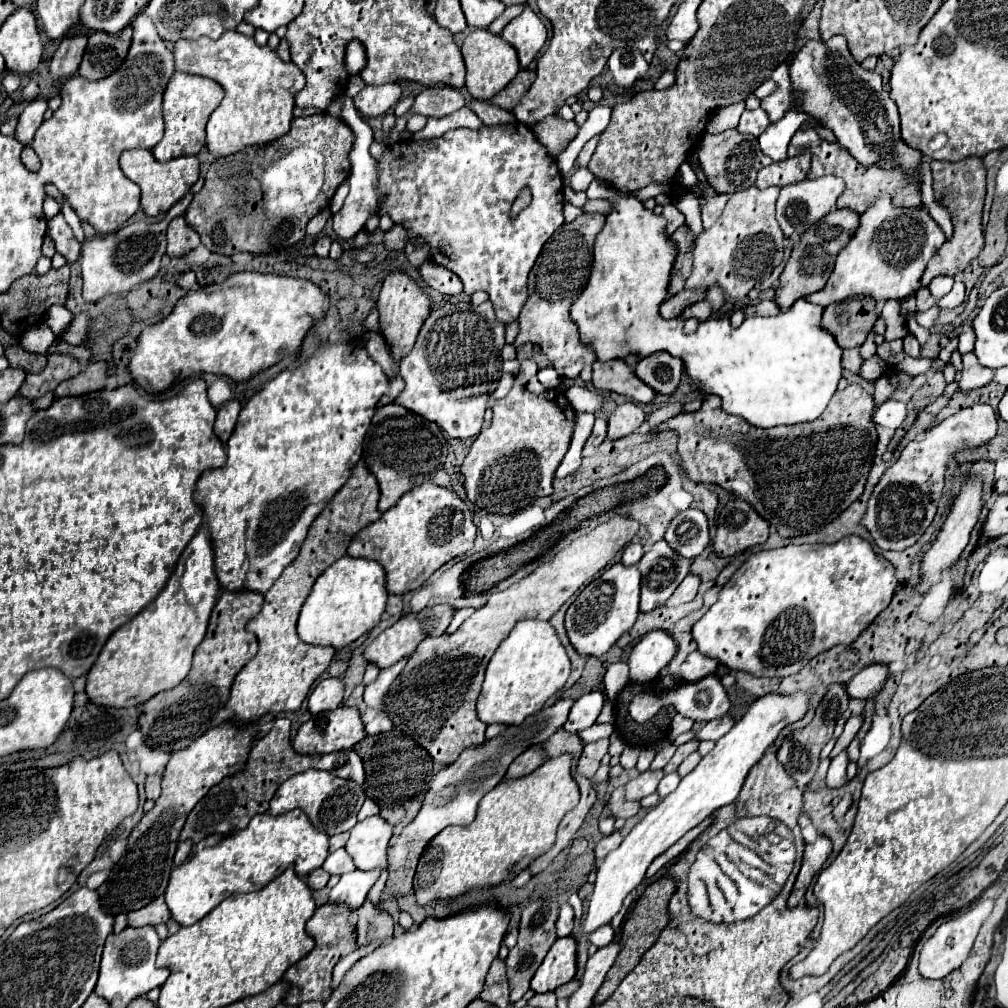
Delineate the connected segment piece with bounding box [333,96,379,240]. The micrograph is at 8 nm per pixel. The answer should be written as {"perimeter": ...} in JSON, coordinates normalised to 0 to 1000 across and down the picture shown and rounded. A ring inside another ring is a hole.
{"perimeter":[[[340,95],[340,99],[338,99],[338,117],[352,131],[354,139],[352,139],[350,149],[346,153],[346,159],[348,159],[348,173],[346,173],[348,190],[346,190],[340,206],[330,214],[330,228],[334,230],[336,236],[346,238],[346,236],[352,236],[352,232],[362,226],[364,216],[374,210],[374,204],[376,204],[376,192],[372,187],[372,171],[374,171],[372,163],[374,163],[374,159],[366,153],[366,143],[370,141],[370,131],[368,131],[366,123],[358,117],[354,107],[350,105],[350,97],[346,97],[346,95]]]}

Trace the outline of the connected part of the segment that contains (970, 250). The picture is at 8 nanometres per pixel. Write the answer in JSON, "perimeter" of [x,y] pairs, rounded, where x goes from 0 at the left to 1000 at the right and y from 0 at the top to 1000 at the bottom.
{"perimeter":[[[963,157],[959,161],[949,161],[949,163],[928,159],[928,161],[924,161],[924,169],[926,169],[928,198],[936,206],[939,206],[943,220],[945,220],[945,234],[922,258],[915,275],[916,284],[921,284],[922,280],[932,272],[949,274],[951,270],[955,270],[961,264],[961,260],[975,246],[975,226],[973,226],[973,208],[975,208],[975,198],[977,198],[977,165],[975,165],[975,159]]]}

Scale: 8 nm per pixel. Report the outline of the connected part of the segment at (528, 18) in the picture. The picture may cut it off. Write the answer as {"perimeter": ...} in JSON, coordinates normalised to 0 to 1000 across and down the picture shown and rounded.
{"perimeter":[[[521,6],[519,14],[501,26],[497,36],[513,50],[517,67],[523,67],[539,48],[543,40],[543,28],[533,18],[533,14],[525,6]]]}

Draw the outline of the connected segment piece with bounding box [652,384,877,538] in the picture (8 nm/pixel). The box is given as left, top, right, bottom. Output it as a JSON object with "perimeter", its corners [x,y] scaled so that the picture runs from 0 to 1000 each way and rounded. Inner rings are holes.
{"perimeter":[[[842,381],[838,387],[830,387],[818,409],[809,419],[789,421],[789,423],[769,423],[751,425],[733,413],[725,413],[715,407],[713,393],[701,393],[697,403],[688,411],[672,411],[670,415],[658,419],[647,429],[668,427],[674,433],[674,452],[678,454],[678,466],[688,478],[713,480],[719,486],[727,482],[745,480],[751,492],[751,508],[771,524],[777,534],[795,532],[828,516],[836,506],[840,506],[858,484],[858,476],[868,452],[870,427],[864,417],[866,395],[852,383]]]}

